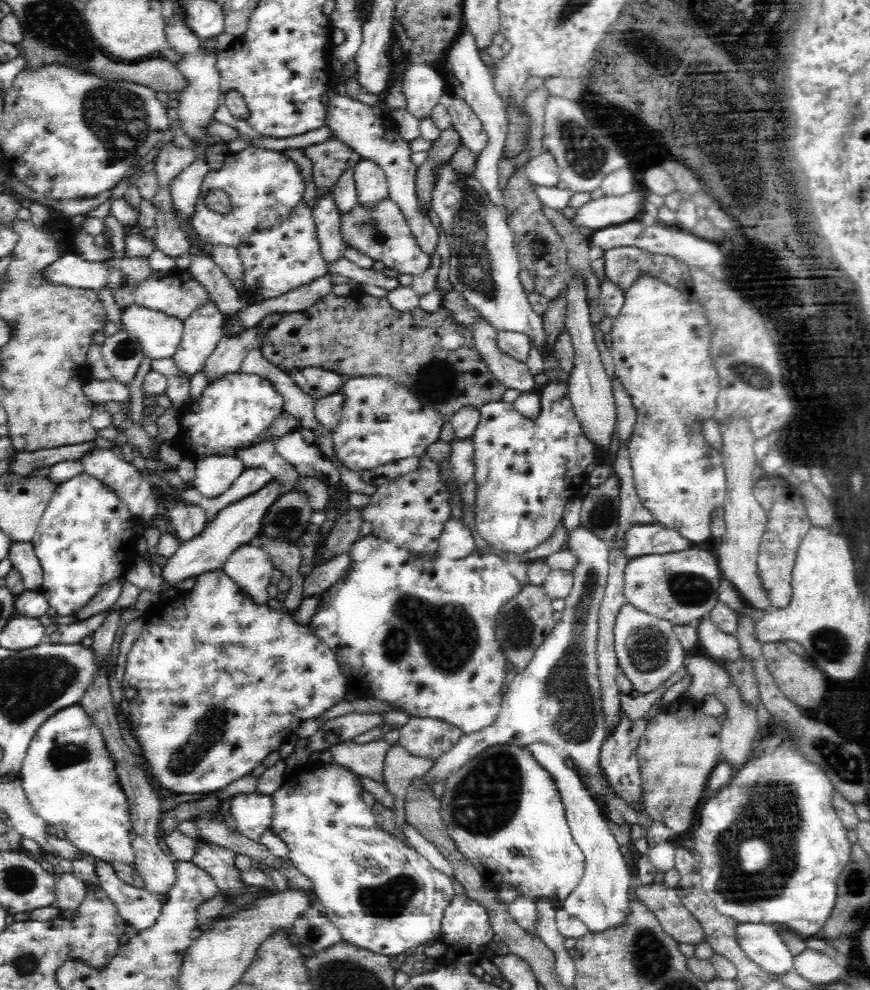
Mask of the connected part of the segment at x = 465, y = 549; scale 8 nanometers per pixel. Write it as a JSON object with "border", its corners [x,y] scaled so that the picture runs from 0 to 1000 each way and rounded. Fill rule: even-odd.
{"border":[[[521,521],[513,525],[505,542],[501,560],[526,566],[545,558],[547,551],[540,534],[531,528],[531,524]]]}

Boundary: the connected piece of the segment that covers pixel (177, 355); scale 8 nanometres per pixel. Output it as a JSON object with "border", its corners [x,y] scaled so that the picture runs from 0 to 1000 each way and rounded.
{"border":[[[240,301],[210,325],[210,335],[202,356],[197,360],[202,370],[222,381],[234,372],[248,345],[256,339],[255,327],[259,321]]]}

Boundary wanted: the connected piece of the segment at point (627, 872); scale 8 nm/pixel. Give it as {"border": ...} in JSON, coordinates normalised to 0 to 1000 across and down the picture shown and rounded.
{"border":[[[613,749],[603,755],[611,761],[618,772],[629,778],[637,787],[660,851],[671,863],[669,887],[661,899],[655,901],[652,907],[648,907],[646,915],[655,925],[667,928],[675,938],[683,942],[713,935],[723,924],[723,905],[729,890],[726,880],[721,875],[720,868],[711,858],[710,849],[707,848],[698,833],[694,816],[690,815],[686,807],[678,802],[671,787],[662,777],[654,776],[637,755],[624,749]]]}

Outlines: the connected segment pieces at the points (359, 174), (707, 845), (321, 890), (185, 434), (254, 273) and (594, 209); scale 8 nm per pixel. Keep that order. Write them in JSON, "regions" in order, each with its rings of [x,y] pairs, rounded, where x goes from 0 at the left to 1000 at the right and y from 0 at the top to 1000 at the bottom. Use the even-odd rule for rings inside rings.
{"regions":[[[[415,161],[406,170],[410,206],[429,211],[429,208],[437,203],[447,200],[447,188],[443,175],[434,169],[434,166]]],[[[903,747],[901,754],[892,756],[885,766],[864,766],[867,770],[860,772],[853,782],[846,782],[839,787],[839,790],[828,797],[828,800],[816,806],[814,810],[809,810],[807,818],[805,818],[805,836],[798,838],[798,853],[800,853],[800,861],[805,863],[805,889],[806,895],[811,903],[817,907],[818,913],[825,920],[825,923],[834,924],[843,927],[847,932],[866,931],[867,933],[901,933],[906,939],[922,943],[922,945],[933,945],[938,943],[938,939],[943,939],[949,931],[949,927],[954,925],[956,917],[959,917],[959,909],[961,909],[962,889],[968,881],[968,877],[975,867],[977,867],[977,849],[972,845],[972,836],[968,829],[963,826],[959,814],[954,811],[954,804],[957,802],[956,789],[947,779],[934,770],[922,765],[922,761],[917,758],[910,758],[913,752],[908,747]]],[[[384,770],[363,771],[362,773],[345,775],[341,779],[330,780],[323,794],[310,803],[313,805],[313,826],[308,837],[329,852],[332,859],[332,869],[338,872],[338,876],[360,891],[360,902],[368,907],[368,913],[371,913],[372,919],[375,919],[372,923],[386,934],[393,944],[393,951],[401,952],[402,955],[410,955],[411,958],[424,960],[430,964],[439,964],[441,967],[455,966],[469,958],[476,959],[482,954],[491,953],[493,949],[503,949],[507,944],[507,929],[511,917],[517,913],[524,901],[521,897],[521,887],[507,879],[501,879],[501,876],[497,875],[478,858],[470,856],[461,845],[451,845],[448,841],[436,836],[431,829],[434,821],[428,815],[423,815],[416,807],[418,798],[415,786],[416,784],[407,782],[401,776]]],[[[274,374],[247,383],[234,392],[228,404],[206,411],[207,434],[195,448],[207,456],[209,465],[224,469],[229,463],[260,460],[264,455],[270,457],[287,452],[324,416],[325,400],[310,384]]],[[[352,206],[343,207],[324,226],[315,224],[310,232],[293,233],[287,240],[283,240],[283,244],[278,244],[272,254],[280,270],[283,293],[301,299],[302,303],[317,301],[331,293],[356,287],[379,274],[364,242],[361,220]]],[[[732,189],[721,196],[710,199],[693,198],[662,210],[662,216],[655,220],[660,229],[671,228],[680,232],[690,232],[703,227],[711,227],[734,221],[738,203],[743,198],[740,190]]]]}

